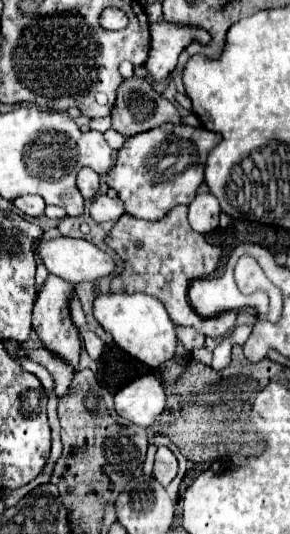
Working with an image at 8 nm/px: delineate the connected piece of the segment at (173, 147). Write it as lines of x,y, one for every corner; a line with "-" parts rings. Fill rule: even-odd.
164,123
160,127
154,127
150,131
138,133
134,137
128,137
124,147
118,151
116,157
116,165
110,169
110,173
106,175
106,185
118,191
118,197
122,199
122,203
126,205
126,213
138,219
146,219
146,221
158,221
162,219
172,207
176,205
190,205
190,201
196,197
198,187
204,183
204,163
208,153
220,143
220,133
208,131
204,127
188,127
188,125
172,125
172,123
-
160,151
190,151
192,163
180,171
174,173
168,181
160,183

